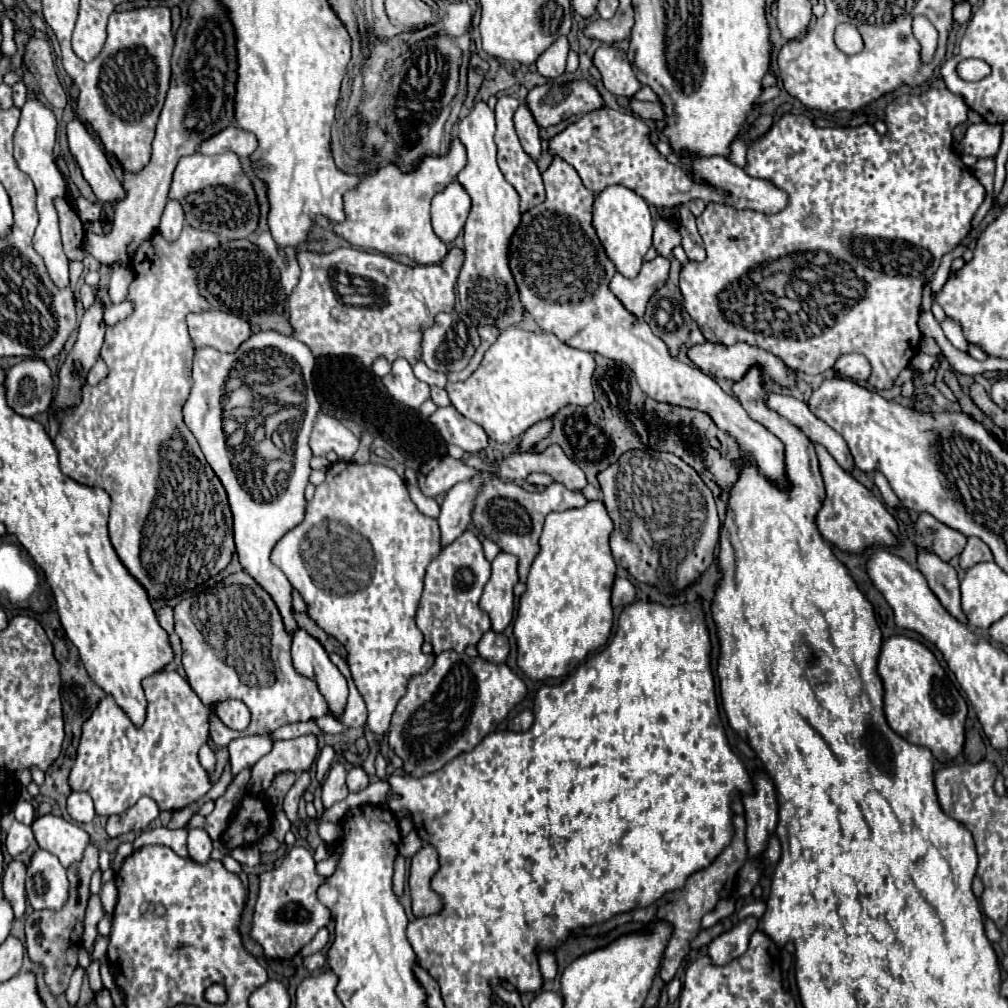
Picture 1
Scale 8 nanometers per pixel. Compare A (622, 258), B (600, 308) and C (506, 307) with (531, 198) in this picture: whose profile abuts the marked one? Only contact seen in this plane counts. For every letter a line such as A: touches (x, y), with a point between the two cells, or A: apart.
A: apart
B: touches (544, 197)
C: touches (499, 165)

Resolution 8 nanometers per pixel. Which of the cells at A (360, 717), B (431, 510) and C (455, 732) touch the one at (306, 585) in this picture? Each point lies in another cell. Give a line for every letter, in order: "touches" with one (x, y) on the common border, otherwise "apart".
A: touches (360, 695)
B: touches (414, 501)
C: touches (406, 692)

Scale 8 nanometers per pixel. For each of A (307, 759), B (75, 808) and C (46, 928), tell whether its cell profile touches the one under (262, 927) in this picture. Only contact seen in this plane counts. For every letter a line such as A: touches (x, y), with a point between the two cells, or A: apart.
A: apart
B: apart
C: apart

